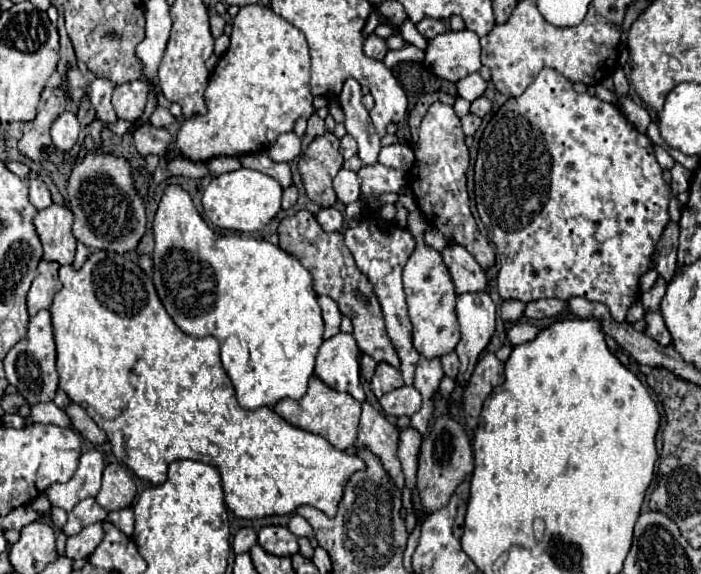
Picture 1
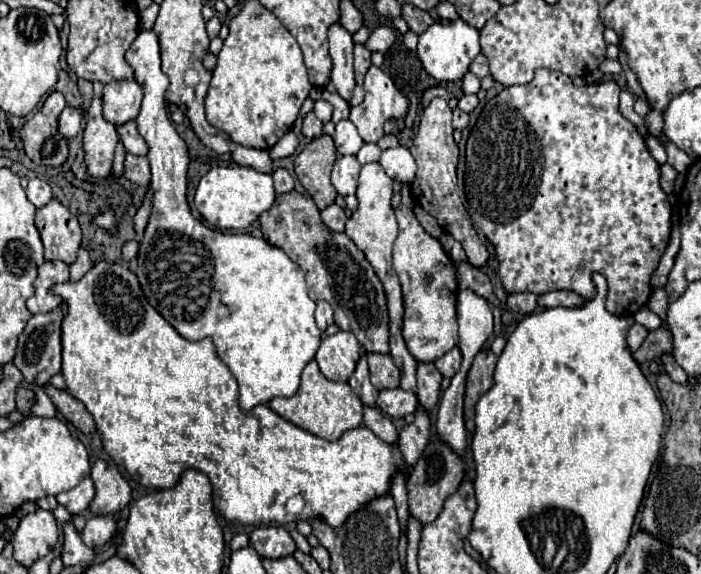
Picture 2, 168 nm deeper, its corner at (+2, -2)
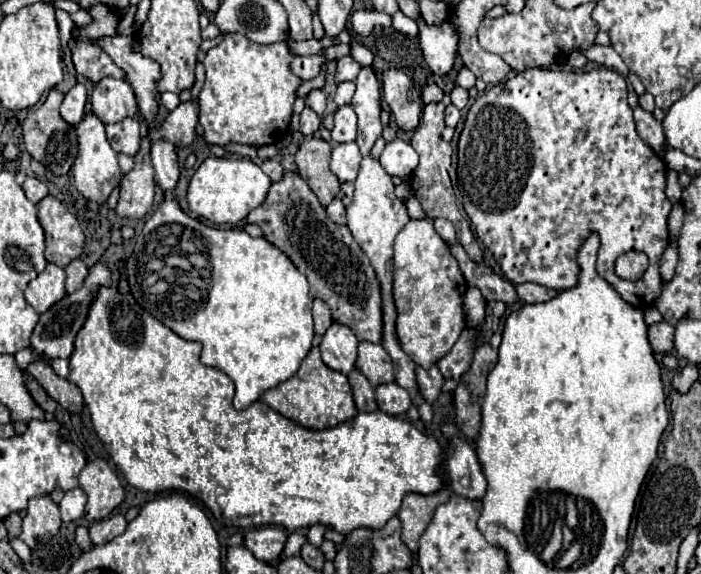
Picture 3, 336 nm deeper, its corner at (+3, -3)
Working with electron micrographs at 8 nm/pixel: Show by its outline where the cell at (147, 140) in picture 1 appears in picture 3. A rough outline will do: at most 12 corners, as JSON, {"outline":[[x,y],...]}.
{"outline":[[138,119],[106,125],[114,151],[136,155],[140,149]]}

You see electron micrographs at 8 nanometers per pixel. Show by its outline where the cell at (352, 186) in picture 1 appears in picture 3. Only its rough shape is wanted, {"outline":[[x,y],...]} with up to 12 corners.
{"outline":[[354,141],[334,143],[330,169],[354,181],[360,151]]}

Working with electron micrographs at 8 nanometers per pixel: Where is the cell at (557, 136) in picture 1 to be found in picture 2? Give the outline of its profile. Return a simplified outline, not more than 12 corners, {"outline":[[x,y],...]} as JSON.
{"outline":[[539,68],[467,140],[507,294],[649,296],[671,232],[615,82]]}

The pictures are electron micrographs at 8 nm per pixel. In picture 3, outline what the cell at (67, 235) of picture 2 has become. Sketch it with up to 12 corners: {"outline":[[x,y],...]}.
{"outline":[[52,195],[38,203],[46,261],[66,267],[84,249],[78,219]]}

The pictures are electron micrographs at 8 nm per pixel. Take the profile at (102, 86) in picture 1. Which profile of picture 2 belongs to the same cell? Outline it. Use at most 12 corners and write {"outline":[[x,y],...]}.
{"outline":[[93,98],[83,132],[91,176],[111,172],[119,142],[117,128],[103,118],[101,98]]}

